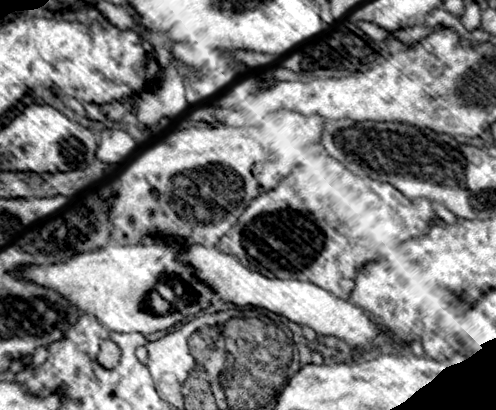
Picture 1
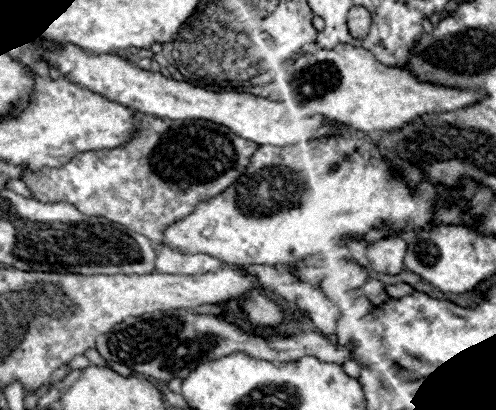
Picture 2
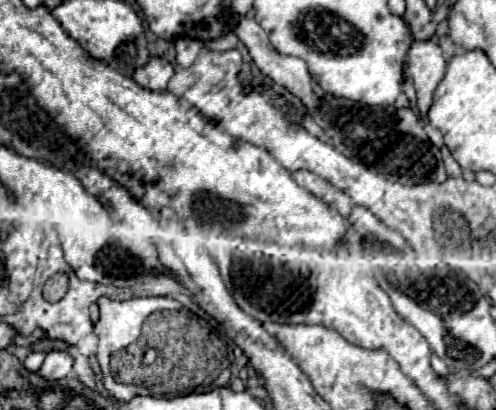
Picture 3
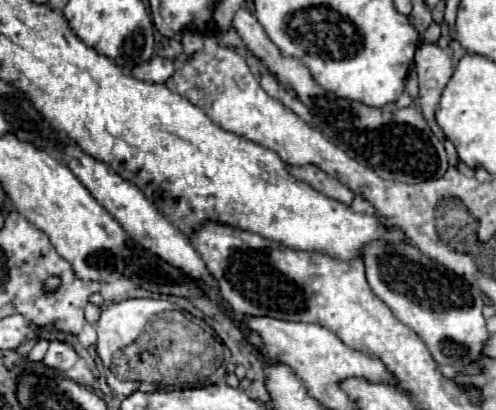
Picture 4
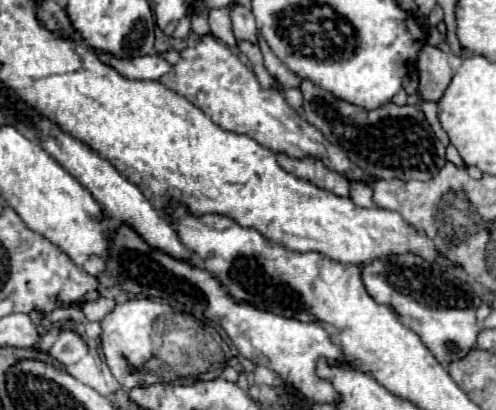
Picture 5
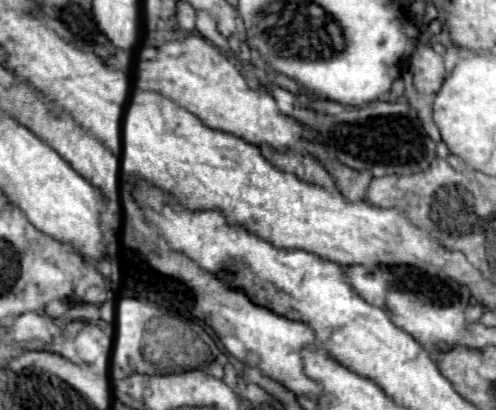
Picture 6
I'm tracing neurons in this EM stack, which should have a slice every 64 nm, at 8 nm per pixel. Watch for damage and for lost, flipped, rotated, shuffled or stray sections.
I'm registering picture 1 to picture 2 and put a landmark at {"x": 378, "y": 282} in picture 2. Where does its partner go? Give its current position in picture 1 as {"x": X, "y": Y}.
{"x": 119, "y": 119}

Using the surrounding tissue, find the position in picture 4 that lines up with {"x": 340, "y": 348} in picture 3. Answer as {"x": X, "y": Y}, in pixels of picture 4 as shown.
{"x": 335, "y": 348}

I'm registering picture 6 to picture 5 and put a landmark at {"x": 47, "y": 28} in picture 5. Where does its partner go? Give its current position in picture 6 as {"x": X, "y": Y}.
{"x": 71, "y": 31}

